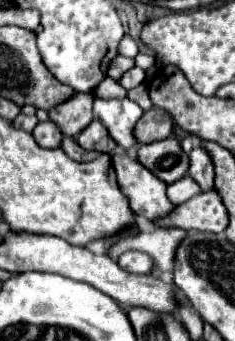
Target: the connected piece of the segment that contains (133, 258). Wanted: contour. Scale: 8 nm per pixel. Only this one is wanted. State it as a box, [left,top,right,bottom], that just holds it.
[119,250,151,274]

